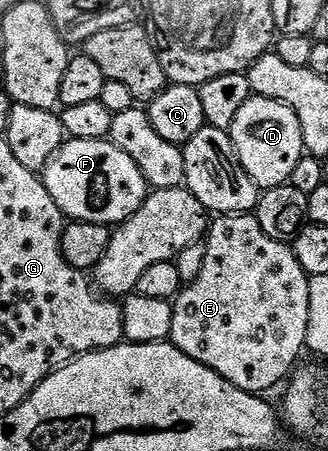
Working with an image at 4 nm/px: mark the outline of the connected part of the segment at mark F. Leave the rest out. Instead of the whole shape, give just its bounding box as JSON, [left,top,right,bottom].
[43,138,151,228]

